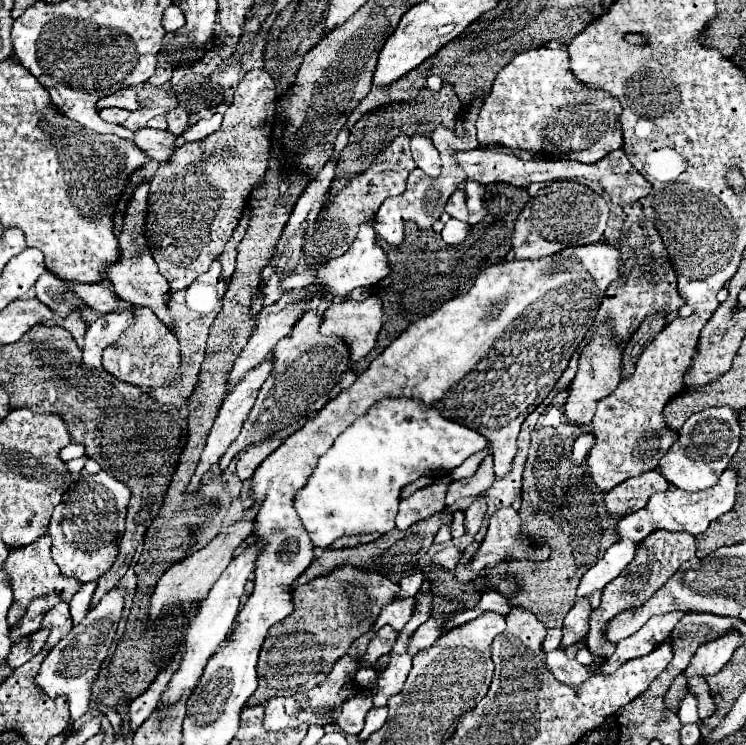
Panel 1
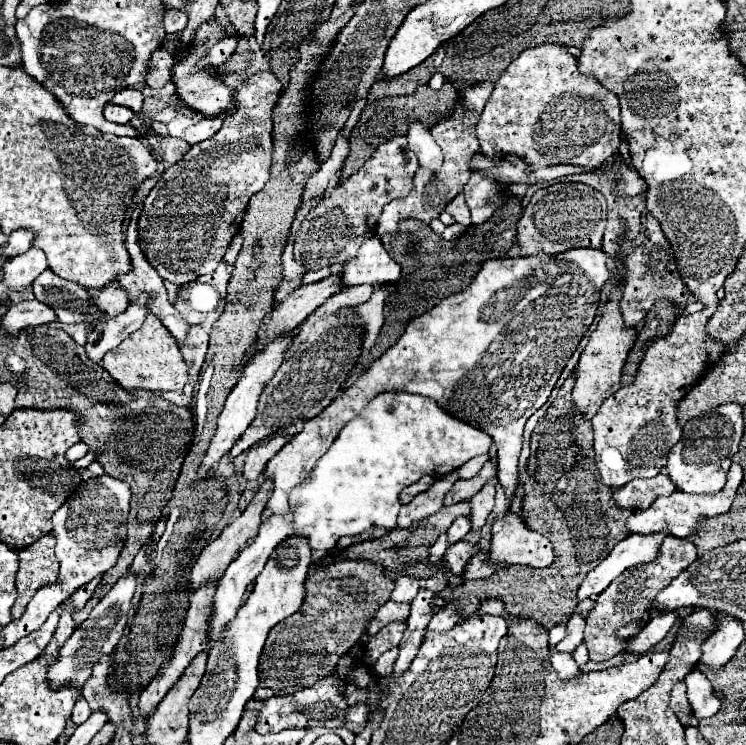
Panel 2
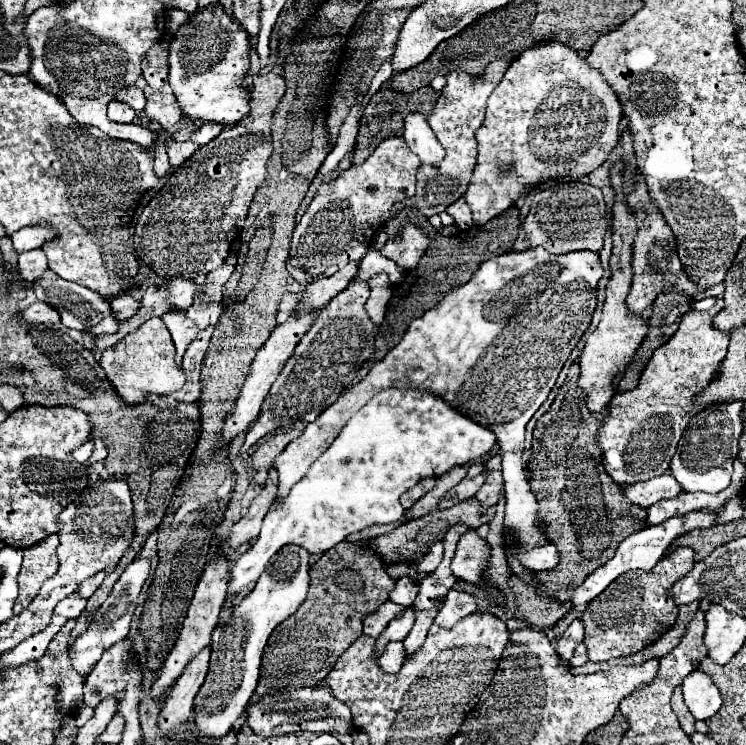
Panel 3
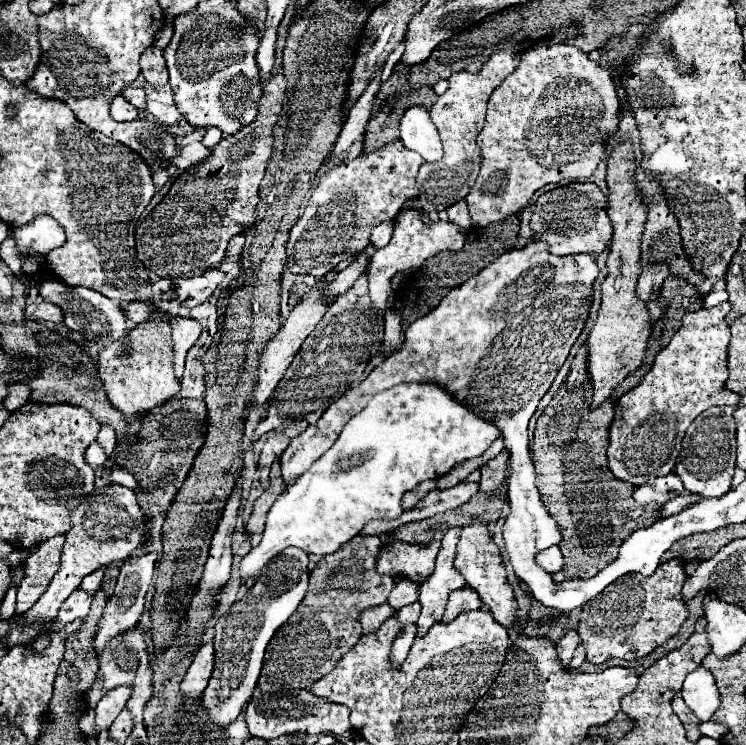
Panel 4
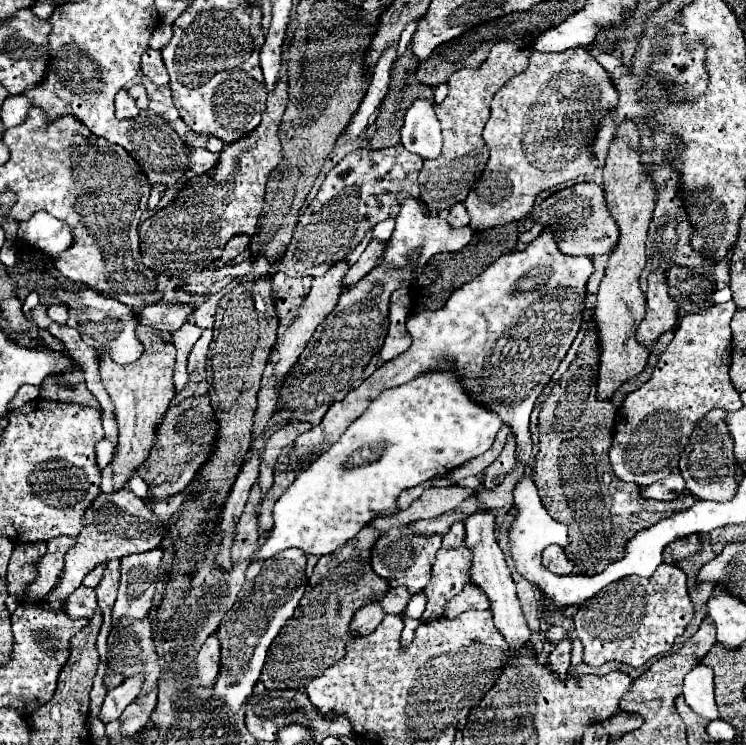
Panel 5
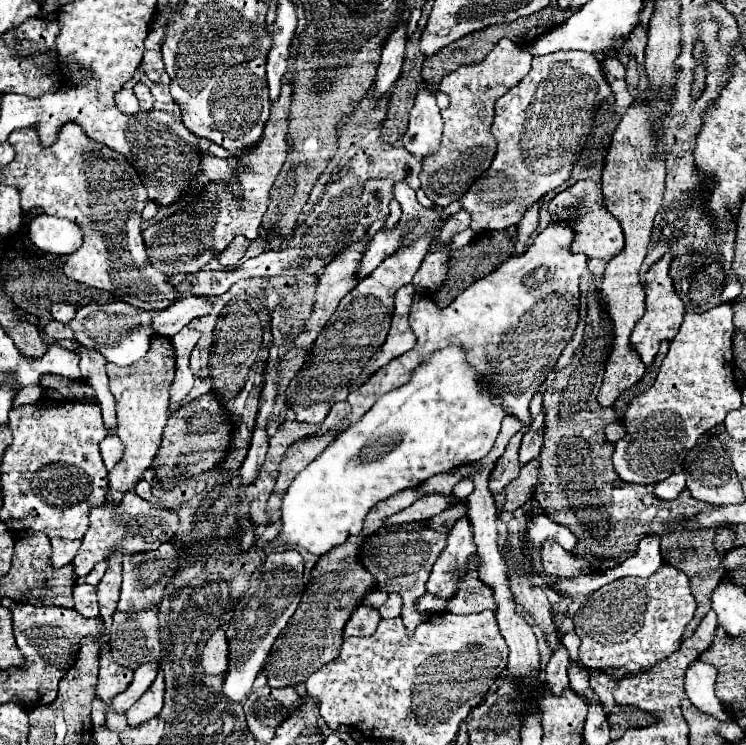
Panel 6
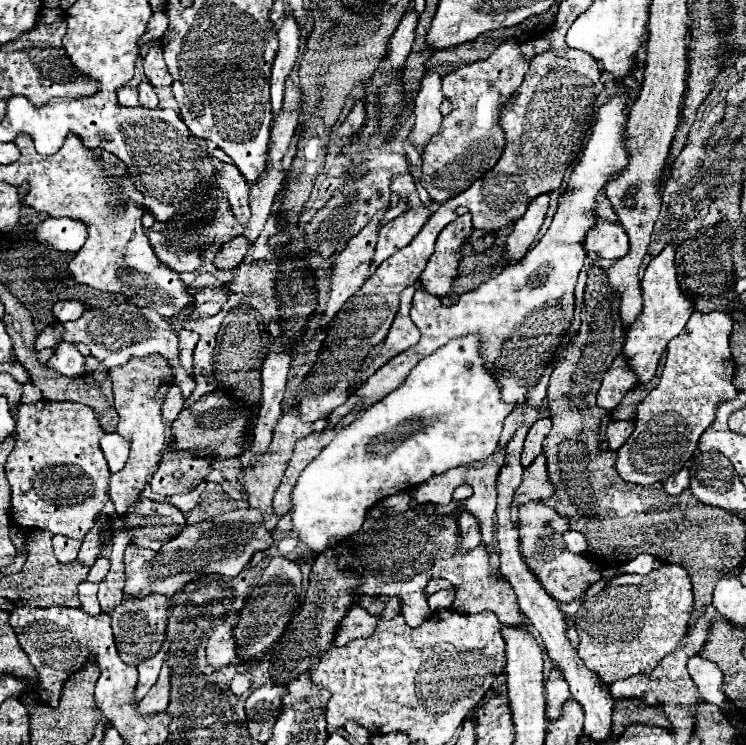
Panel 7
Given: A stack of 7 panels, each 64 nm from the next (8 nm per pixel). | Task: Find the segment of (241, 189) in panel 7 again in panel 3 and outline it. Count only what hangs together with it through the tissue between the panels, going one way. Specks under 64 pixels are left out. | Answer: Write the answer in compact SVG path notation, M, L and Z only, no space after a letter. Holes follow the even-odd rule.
M172 140L172 142L166 146L166 150L168 150L170 166L176 168L176 166L180 166L186 158L190 158L190 156L198 150L198 146L196 146L194 142L176 142L176 140Z

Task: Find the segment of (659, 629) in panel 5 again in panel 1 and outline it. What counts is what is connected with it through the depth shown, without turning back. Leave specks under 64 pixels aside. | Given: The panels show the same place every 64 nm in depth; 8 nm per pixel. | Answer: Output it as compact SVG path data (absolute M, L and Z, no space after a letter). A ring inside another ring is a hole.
M656 530L652 534L648 534L644 540L644 548L640 548L640 552L636 552L636 560L632 560L632 564L628 564L624 568L624 572L614 578L602 594L602 604L600 608L596 608L590 616L590 630L588 630L588 648L592 650L592 656L600 656L600 658L608 658L614 652L614 644L606 642L602 638L604 632L604 624L616 616L618 612L626 610L626 608L636 608L640 604L644 604L676 570L682 562L690 560L696 556L696 536L688 534L688 532L664 532L664 530Z

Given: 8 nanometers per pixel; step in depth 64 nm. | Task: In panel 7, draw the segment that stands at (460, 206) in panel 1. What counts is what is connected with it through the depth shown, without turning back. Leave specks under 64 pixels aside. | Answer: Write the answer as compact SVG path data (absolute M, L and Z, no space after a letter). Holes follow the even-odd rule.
M462 214L450 222L436 240L434 252L416 282L416 288L434 296L448 296L452 278L458 274L462 240L472 234L472 214Z

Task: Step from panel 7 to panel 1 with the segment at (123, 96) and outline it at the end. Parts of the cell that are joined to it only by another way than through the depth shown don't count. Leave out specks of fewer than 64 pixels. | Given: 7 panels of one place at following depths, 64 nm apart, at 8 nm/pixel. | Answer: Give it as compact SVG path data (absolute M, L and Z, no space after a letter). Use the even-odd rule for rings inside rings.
M104 108L100 110L100 118L106 120L106 122L114 122L114 124L122 124L126 118L128 118L128 110L122 110L122 108Z

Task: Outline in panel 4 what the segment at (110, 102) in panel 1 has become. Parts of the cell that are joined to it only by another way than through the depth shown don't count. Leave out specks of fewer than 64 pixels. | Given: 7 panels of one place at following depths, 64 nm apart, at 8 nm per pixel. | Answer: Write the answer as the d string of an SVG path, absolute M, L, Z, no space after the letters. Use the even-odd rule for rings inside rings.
M128 86L128 88L122 90L122 96L124 96L134 108L144 110L144 106L146 106L146 98L144 98L144 90L142 90L142 88L132 88L132 86Z

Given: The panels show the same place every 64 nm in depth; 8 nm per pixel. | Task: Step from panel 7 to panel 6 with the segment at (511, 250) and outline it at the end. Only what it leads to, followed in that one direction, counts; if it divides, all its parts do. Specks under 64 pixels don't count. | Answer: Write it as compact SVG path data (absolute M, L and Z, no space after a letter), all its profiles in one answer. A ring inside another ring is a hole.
M534 204L532 208L528 208L528 212L524 214L524 218L520 220L516 242L524 244L532 236L532 232L536 230L536 226L538 226L538 204Z

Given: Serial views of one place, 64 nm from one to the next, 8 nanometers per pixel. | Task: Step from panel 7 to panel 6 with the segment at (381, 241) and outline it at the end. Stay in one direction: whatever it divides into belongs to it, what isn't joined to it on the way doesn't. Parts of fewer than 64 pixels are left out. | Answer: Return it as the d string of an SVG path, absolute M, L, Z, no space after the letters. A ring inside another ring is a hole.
M394 228L390 234L382 234L378 232L370 244L368 244L368 250L366 254L362 256L360 260L360 270L356 272L356 280L362 280L366 278L384 258L388 258L392 252L396 252L396 248L400 246L400 228Z

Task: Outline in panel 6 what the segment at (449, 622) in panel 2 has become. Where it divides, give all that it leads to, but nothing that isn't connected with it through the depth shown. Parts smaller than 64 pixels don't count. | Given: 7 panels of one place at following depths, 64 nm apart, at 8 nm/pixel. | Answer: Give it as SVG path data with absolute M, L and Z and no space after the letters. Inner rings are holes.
M474 556L470 560L470 570L460 582L460 592L448 600L448 612L452 614L470 614L470 612L482 612L482 610L496 610L492 590L484 586L478 580L478 558ZM486 596L486 600L484 600ZM486 602L486 604L484 604Z

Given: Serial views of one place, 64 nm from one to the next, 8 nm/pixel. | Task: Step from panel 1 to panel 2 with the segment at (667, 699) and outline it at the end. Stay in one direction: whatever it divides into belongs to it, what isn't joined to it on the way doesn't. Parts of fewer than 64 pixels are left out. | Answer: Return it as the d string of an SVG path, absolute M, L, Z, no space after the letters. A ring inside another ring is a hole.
M680 680L680 682L674 684L672 694L670 694L670 708L676 712L676 716L680 718L680 722L684 726L688 726L690 704L688 704L688 698L686 698L686 684L684 684L684 680Z

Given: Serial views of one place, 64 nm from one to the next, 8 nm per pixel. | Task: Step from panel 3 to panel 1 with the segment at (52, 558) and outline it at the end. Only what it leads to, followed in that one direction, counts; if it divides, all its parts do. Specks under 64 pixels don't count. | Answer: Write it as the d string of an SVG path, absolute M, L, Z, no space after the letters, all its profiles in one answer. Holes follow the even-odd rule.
M38 538L28 546L10 550L8 560L4 562L4 570L8 572L10 588L12 588L12 594L14 594L14 602L8 610L8 624L10 626L18 624L24 618L24 614L26 614L26 610L28 610L28 606L34 598L46 596L50 592L60 592L62 602L70 602L70 598L80 590L80 582L76 578L68 578L68 576L60 574L58 566L50 558L50 546L44 546L44 538Z

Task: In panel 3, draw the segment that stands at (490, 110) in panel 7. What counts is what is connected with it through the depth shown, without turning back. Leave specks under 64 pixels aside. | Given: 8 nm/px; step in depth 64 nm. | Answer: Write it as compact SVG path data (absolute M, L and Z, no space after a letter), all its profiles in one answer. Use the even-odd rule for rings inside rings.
M494 60L488 68L484 76L468 76L468 74L458 74L452 72L446 76L448 84L442 90L442 98L438 100L432 116L428 118L430 128L434 130L438 140L444 140L444 150L446 150L446 158L444 162L440 162L438 166L420 166L418 168L418 186L416 186L416 194L412 198L404 198L402 202L396 202L390 210L390 218L394 218L400 210L404 208L416 208L418 212L422 212L426 218L440 214L448 208L448 204L456 202L464 192L466 186L470 182L472 170L476 166L476 130L480 128L482 120L484 120L484 110L486 110L486 100L492 94L492 90L496 88L496 84L502 80L504 72L508 70L508 62L506 60Z

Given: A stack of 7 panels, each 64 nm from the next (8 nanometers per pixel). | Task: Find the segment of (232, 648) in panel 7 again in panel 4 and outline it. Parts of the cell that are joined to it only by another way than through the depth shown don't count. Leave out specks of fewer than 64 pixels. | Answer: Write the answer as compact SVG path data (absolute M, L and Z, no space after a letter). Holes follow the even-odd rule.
M208 640L198 648L184 680L180 682L180 694L184 706L202 694L212 674L212 668L214 668L214 648L212 648L212 640Z

